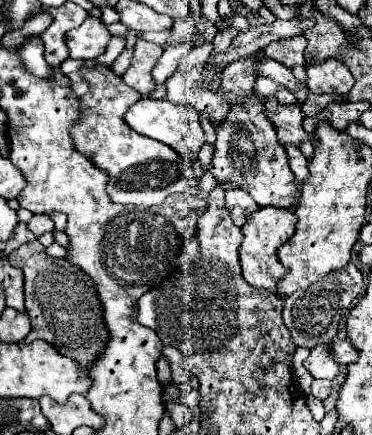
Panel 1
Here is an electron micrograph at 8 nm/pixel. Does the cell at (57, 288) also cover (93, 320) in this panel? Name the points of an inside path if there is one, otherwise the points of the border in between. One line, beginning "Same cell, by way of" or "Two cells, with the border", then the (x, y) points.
Same cell, by way of (76, 304)

